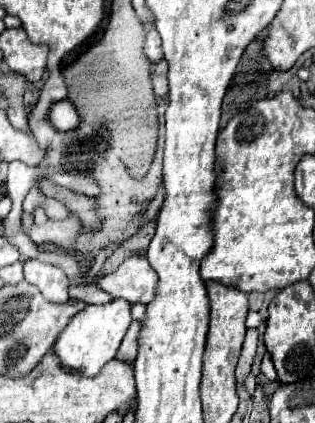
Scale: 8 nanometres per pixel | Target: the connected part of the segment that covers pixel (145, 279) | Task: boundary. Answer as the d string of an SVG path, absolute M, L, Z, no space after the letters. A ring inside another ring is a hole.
M127 257L115 271L97 279L97 287L113 298L123 298L131 303L149 304L155 295L157 273L145 257Z

